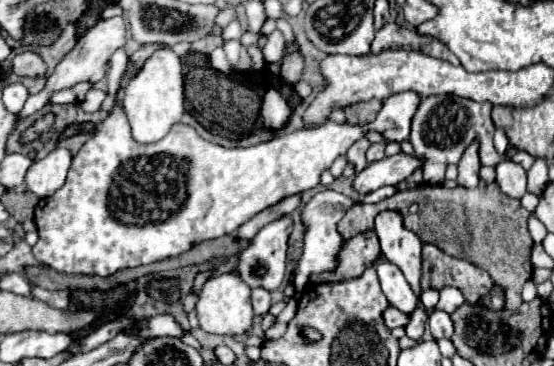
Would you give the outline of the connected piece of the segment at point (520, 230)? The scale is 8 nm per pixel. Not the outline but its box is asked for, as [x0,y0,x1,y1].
[338,183,532,311]

